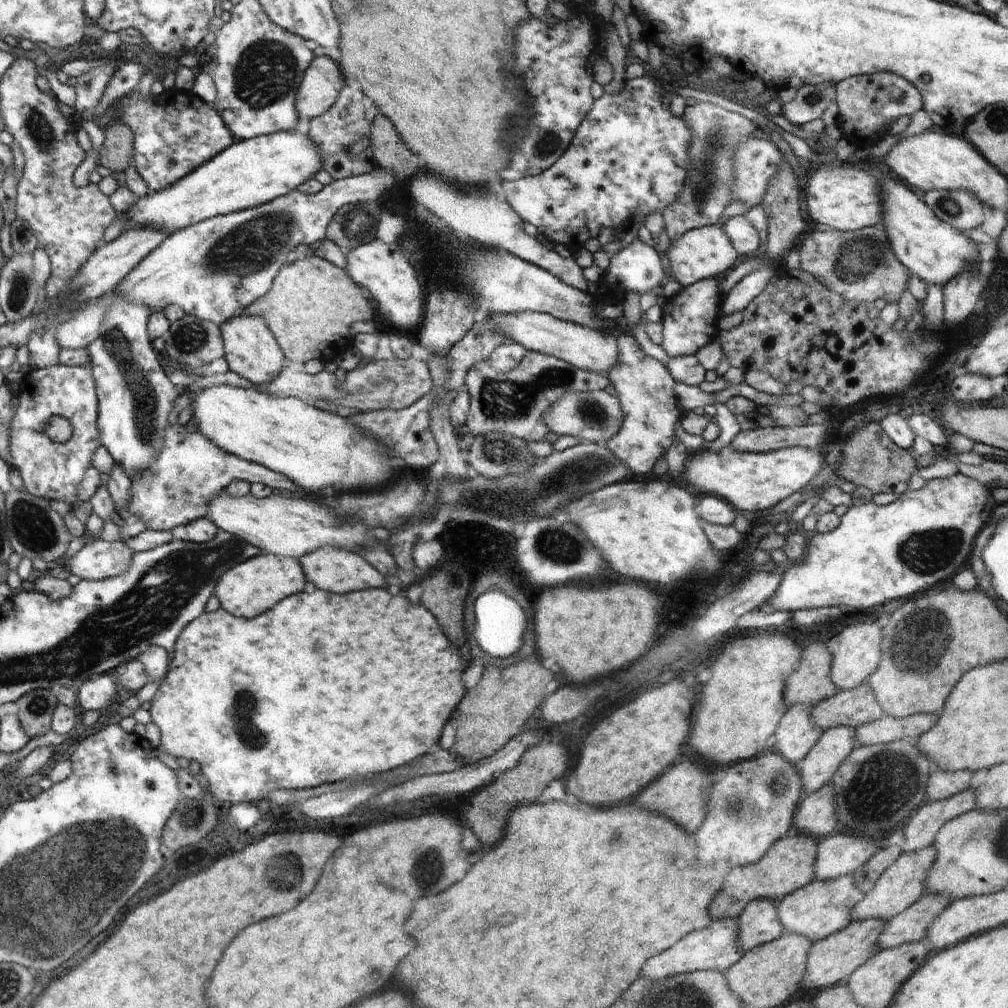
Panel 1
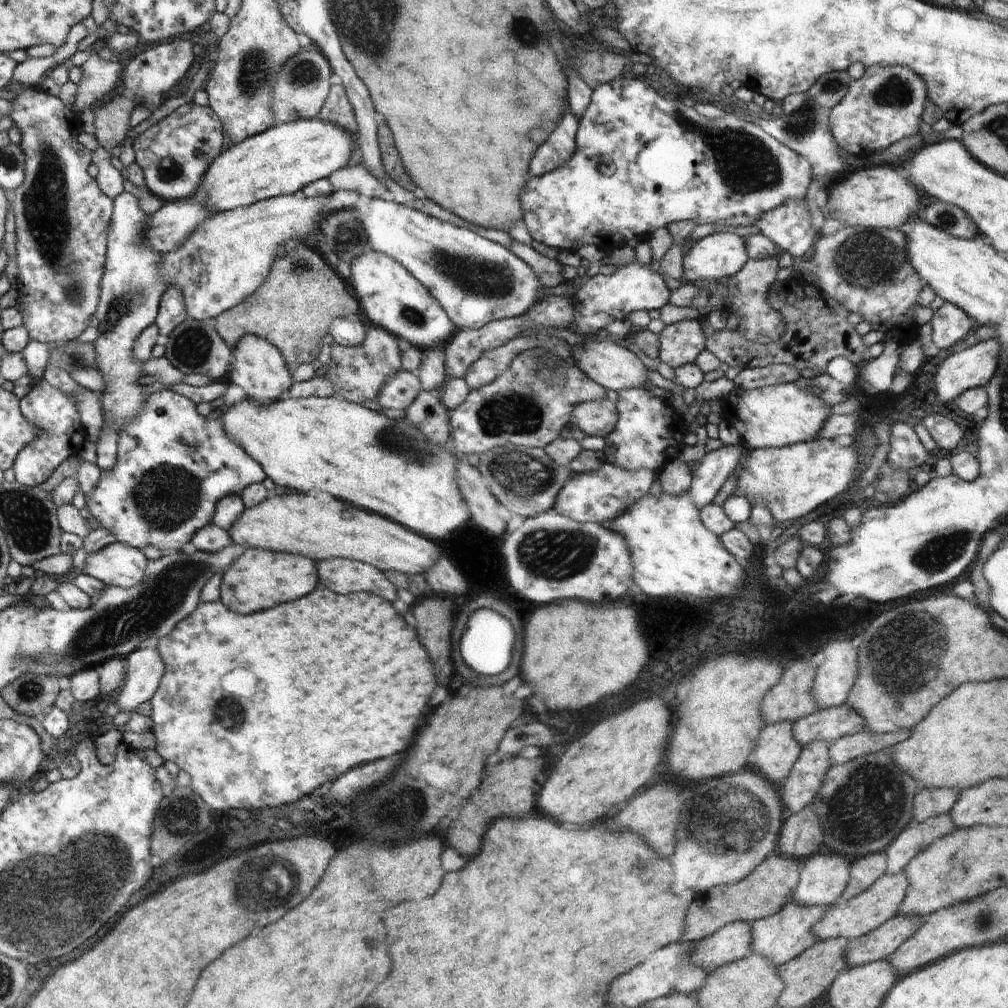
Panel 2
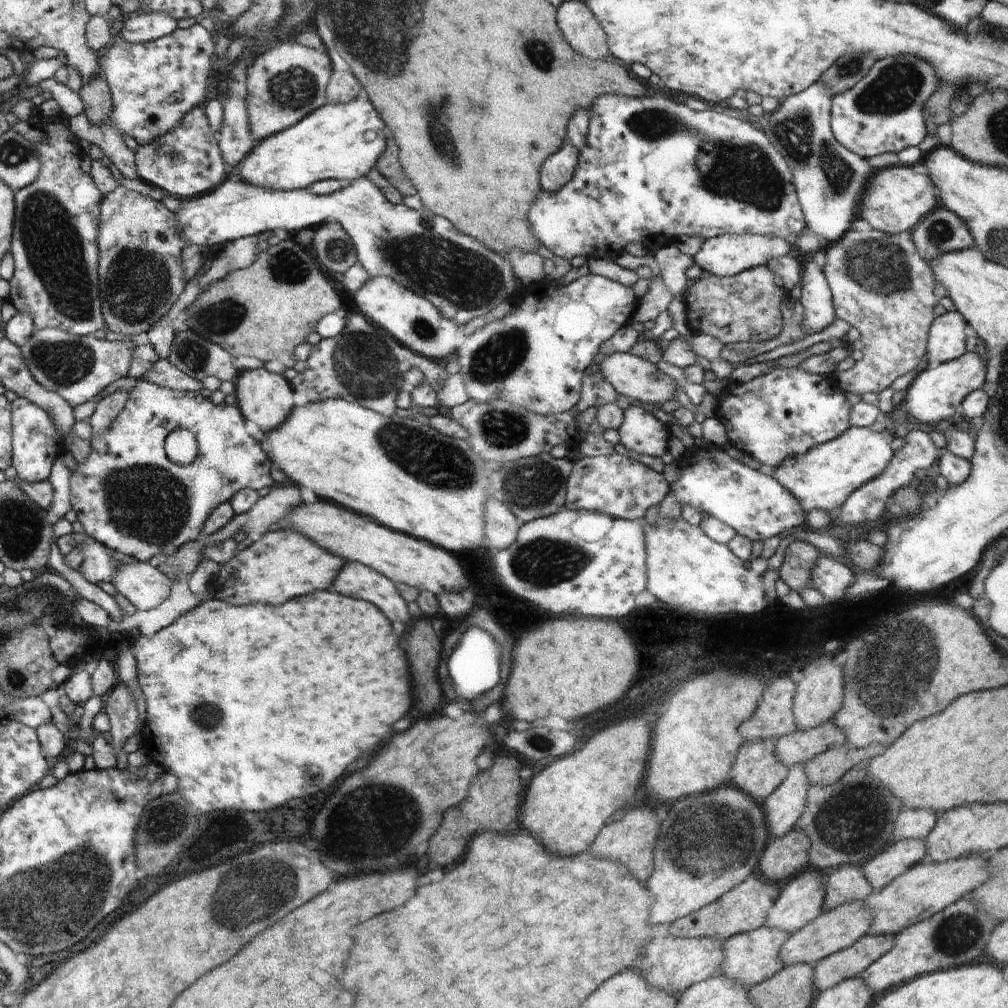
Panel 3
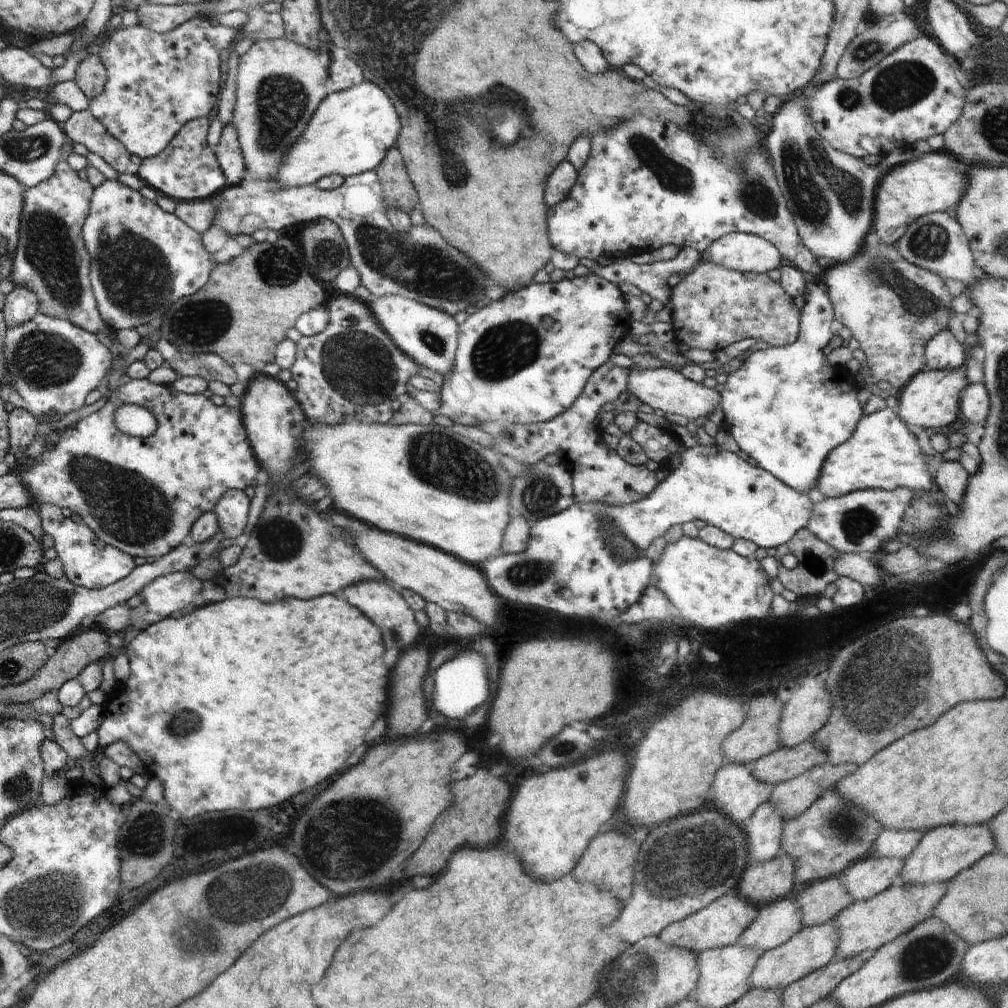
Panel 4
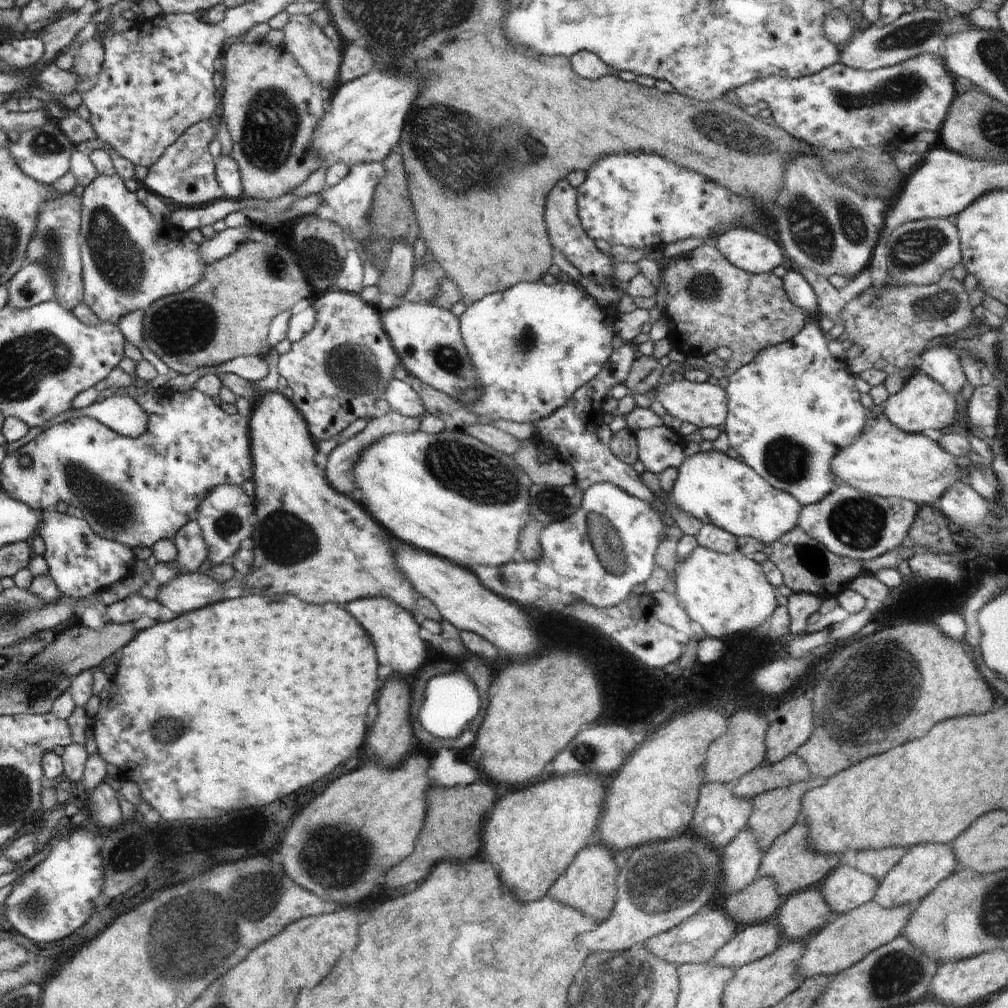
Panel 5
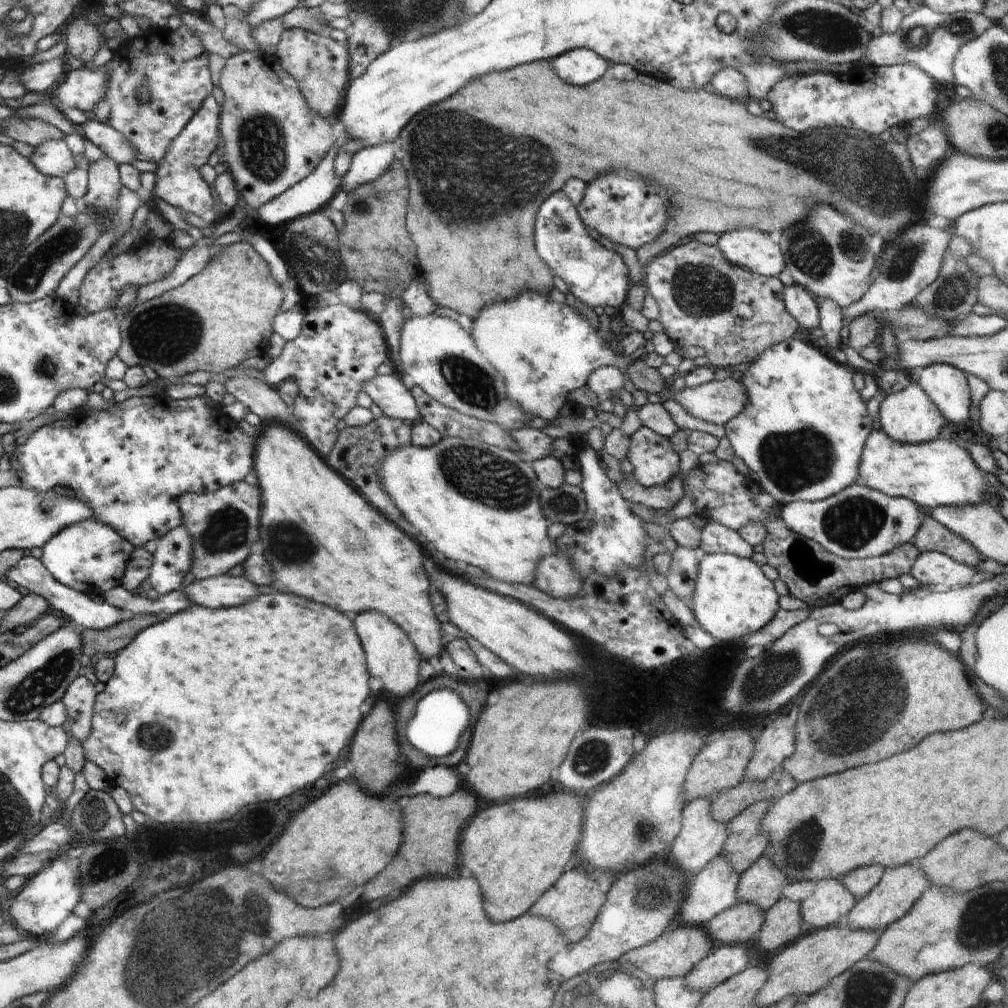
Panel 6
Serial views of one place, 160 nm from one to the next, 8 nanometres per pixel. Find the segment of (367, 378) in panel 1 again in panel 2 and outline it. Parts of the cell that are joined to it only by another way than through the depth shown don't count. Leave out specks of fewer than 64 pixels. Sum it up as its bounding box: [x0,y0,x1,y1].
[376,369,421,410]

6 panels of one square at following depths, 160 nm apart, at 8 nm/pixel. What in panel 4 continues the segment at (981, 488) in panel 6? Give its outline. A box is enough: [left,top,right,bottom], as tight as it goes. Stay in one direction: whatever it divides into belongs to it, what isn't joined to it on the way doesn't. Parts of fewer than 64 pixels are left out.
[813,407,934,498]

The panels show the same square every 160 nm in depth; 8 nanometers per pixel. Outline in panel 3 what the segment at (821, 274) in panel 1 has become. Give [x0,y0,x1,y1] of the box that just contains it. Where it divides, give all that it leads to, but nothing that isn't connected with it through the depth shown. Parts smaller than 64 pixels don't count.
[824,230,940,395]

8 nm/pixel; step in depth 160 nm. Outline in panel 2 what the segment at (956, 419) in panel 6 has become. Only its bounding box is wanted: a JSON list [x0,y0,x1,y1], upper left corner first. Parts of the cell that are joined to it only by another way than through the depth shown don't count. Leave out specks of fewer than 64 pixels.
[929,301,975,350]

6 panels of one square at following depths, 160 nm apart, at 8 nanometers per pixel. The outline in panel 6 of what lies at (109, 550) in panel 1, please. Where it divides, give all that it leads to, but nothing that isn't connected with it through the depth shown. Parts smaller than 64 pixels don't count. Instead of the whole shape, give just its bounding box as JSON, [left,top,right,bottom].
[180,574,260,609]

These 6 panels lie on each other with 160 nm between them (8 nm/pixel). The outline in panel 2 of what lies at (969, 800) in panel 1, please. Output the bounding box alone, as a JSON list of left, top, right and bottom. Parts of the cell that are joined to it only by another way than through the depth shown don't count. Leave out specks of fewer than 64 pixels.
[884,813,955,875]

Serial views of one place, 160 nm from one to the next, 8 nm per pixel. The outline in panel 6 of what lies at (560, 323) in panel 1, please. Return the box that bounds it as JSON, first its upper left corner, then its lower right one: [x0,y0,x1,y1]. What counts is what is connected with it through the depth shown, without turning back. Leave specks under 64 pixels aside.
[675,377,747,425]

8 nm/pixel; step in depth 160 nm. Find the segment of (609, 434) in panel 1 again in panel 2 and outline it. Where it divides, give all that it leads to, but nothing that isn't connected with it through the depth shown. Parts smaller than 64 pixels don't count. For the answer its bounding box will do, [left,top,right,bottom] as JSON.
[570,399,619,436]

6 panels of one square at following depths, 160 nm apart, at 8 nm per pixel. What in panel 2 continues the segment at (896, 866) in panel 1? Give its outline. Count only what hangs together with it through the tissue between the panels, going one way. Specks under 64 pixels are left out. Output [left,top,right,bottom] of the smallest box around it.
[811,869,909,942]

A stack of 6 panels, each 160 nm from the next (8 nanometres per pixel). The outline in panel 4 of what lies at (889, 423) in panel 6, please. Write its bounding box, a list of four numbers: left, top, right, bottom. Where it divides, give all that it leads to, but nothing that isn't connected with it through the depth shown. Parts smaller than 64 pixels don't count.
[898,365,969,428]

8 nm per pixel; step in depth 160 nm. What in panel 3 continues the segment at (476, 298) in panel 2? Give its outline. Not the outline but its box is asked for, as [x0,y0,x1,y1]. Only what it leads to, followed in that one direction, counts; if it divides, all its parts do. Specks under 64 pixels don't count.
[174,177,517,327]

